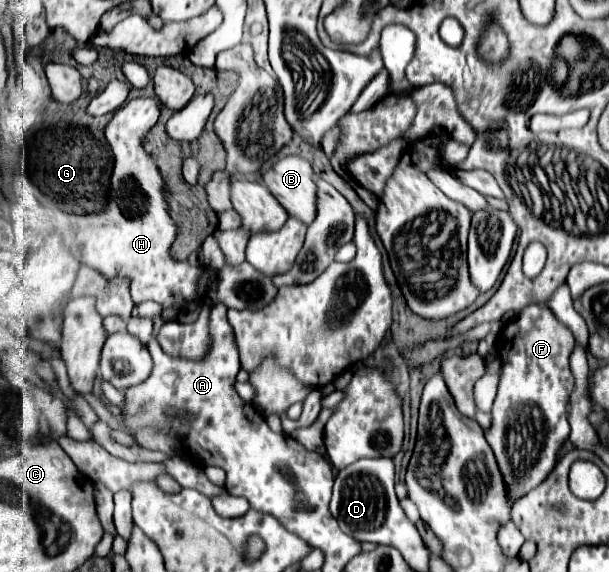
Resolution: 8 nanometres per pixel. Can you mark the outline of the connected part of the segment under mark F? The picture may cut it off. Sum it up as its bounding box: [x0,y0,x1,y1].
[486,305,576,499]

